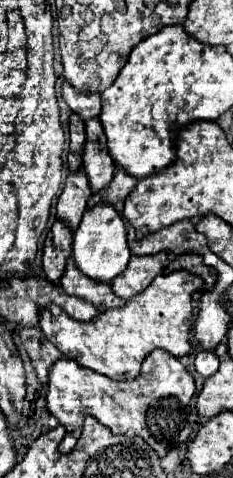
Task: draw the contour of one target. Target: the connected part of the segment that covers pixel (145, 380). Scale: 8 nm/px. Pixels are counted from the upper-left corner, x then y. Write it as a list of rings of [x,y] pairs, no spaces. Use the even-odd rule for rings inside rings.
[[[153,350],[137,378],[117,382],[99,372],[79,366],[75,360],[61,358],[51,366],[49,372],[49,392],[47,410],[65,426],[67,434],[59,444],[63,454],[71,452],[77,444],[85,416],[95,416],[113,434],[135,434],[141,436],[159,458],[163,458],[171,448],[185,440],[185,430],[189,428],[189,402],[195,394],[193,376],[185,366],[165,350]]]

